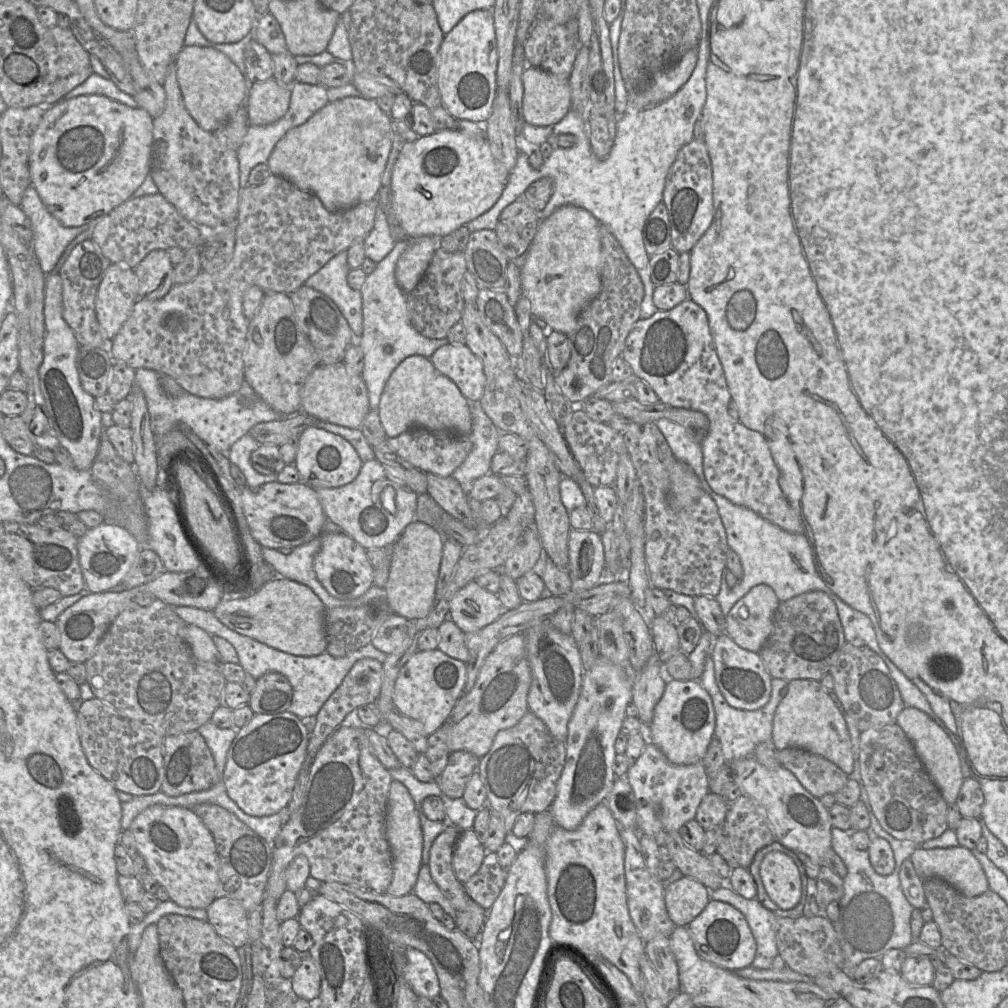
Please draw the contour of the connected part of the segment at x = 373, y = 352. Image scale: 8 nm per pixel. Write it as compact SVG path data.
M377 208L374 227L364 240L366 258L377 263L360 290L362 296L363 333L359 346L364 354L364 367L361 377L368 391L370 410L378 412L379 403L385 384L395 368L407 357L421 355L429 358L440 347L449 343L443 339L430 339L418 333L411 325L407 294L397 285L395 268L399 257L409 246L409 239L395 242L392 238L386 214Z

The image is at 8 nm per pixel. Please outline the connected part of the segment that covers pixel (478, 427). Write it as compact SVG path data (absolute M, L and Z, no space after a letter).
M468 401L472 415L470 440L473 446L464 462L452 473L452 477L463 486L470 486L476 479L490 473L492 458L499 451L499 437L507 433L496 428L480 401Z

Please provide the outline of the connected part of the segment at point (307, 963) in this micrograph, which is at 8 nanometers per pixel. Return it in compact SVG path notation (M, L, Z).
M303 954L300 966L291 978L295 998L310 1001L318 998L321 991L321 976L319 967L309 954Z

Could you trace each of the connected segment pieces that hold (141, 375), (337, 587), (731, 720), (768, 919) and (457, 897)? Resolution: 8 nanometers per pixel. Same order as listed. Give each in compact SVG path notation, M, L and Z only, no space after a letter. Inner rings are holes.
M146 368L137 369L135 372L135 385L144 393L151 429L156 437L178 429L180 424L186 424L206 444L227 453L254 425L285 417L268 406L245 379L237 392L223 399L211 399L195 396L187 391L179 398L171 398L162 389L160 377L158 372Z
M344 532L319 535L320 549L314 558L314 571L327 592L338 599L354 599L373 585L374 568L366 556L366 549Z
M711 655L705 661L703 673L698 680L703 688L709 693L715 711L715 730L714 736L722 747L722 752L726 762L733 762L745 757L753 756L756 746L762 742L772 741L773 719L776 709L783 699L780 690L788 686L788 681L772 678L771 696L766 705L757 710L742 710L730 706L720 692L715 680L714 662Z
M726 883L711 891L711 900L728 903L744 915L756 941L756 955L751 966L770 969L773 959L779 954L775 936L777 915L765 908L758 899L746 899Z
M451 824L440 833L432 843L428 862L433 881L456 911L465 909L466 904L473 901L465 885L455 876L451 864L454 846L461 831L464 830Z

